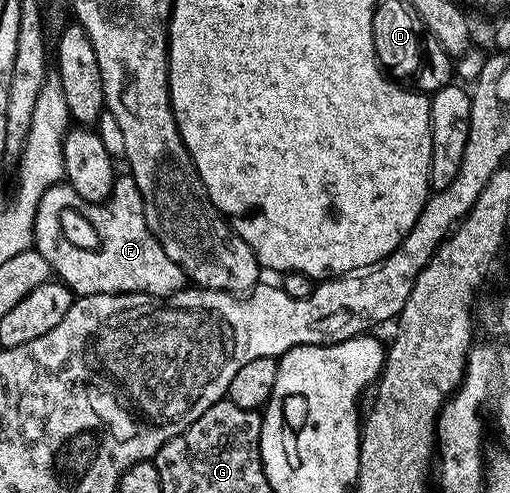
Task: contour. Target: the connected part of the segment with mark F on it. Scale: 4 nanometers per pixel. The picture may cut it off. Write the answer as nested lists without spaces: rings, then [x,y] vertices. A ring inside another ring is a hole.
[[[132,175],[118,176],[111,195],[100,205],[84,201],[67,183],[58,183],[43,191],[43,199],[35,211],[33,248],[47,259],[50,270],[77,297],[100,293],[146,293],[152,297],[168,298],[186,288],[187,278],[179,263],[163,251],[155,235],[147,227],[143,195]],[[65,209],[74,209],[89,220],[101,240],[101,249],[80,249],[65,234],[61,216]]]

